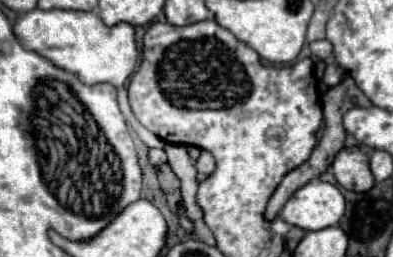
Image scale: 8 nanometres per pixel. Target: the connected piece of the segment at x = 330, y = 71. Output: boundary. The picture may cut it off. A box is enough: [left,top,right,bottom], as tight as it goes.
[321,65,343,87]

